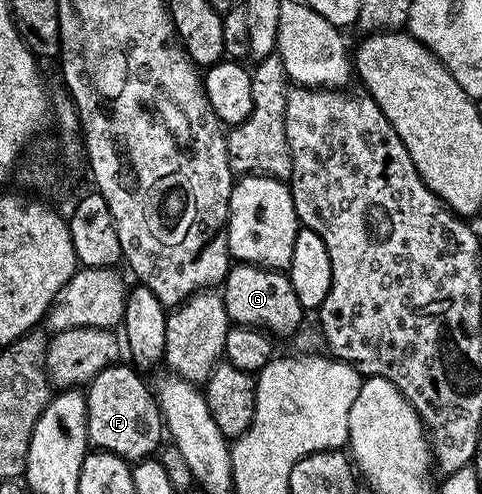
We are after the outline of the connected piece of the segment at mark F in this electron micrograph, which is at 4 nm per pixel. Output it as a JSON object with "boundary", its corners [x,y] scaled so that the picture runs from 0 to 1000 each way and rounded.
{"boundary":[[[239,735],[207,751],[176,789],[178,883],[197,911],[237,917],[263,937],[284,937],[317,927],[330,915],[340,854],[322,789],[303,781],[295,765],[301,761],[276,737],[253,737]]]}

